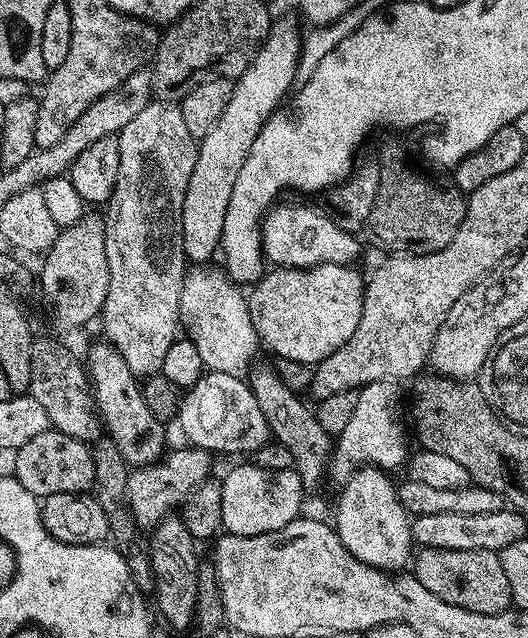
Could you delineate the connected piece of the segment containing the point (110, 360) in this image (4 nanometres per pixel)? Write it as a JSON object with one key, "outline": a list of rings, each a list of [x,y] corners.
{"outline":[[[109,341],[101,342],[94,343],[87,349],[84,370],[88,376],[93,404],[104,424],[105,434],[106,431],[110,434],[107,435],[109,442],[114,443],[116,449],[120,449],[124,461],[131,468],[156,463],[167,450],[166,439],[162,436],[163,424],[148,409],[142,396],[139,376],[134,375],[132,369],[128,369],[128,361],[120,357],[120,353]]]}

